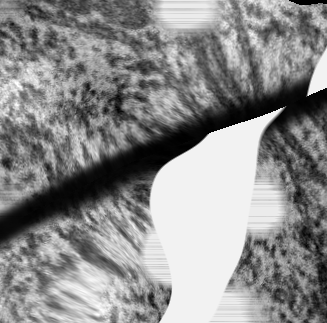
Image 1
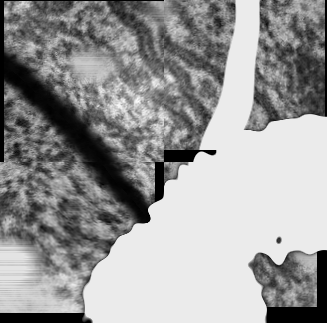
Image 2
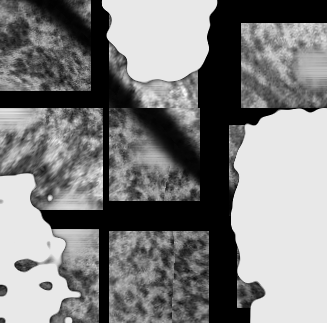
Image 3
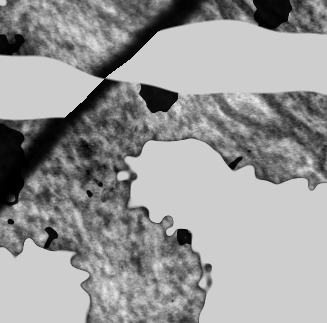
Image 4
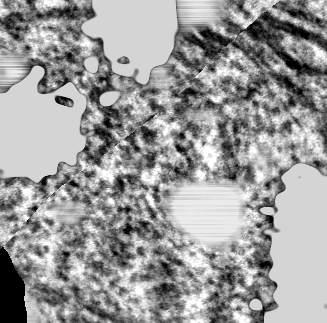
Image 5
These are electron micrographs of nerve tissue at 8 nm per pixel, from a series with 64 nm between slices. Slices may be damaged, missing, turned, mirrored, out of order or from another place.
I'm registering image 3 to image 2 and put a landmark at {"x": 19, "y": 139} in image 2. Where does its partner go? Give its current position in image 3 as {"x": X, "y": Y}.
{"x": 44, "y": 148}

